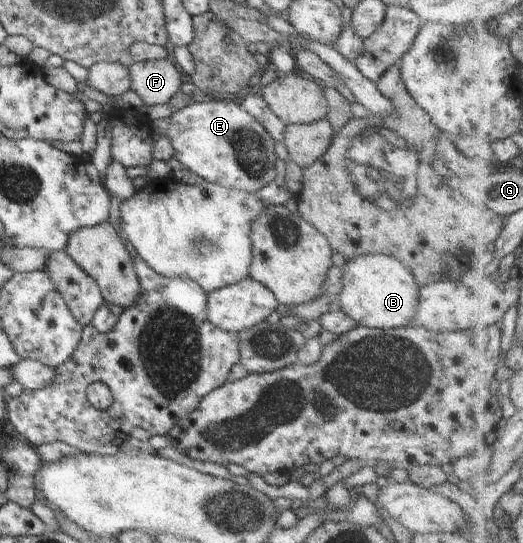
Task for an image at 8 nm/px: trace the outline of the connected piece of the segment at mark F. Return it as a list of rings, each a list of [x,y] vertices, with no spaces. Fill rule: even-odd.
[[[172,58],[147,62],[133,62],[127,67],[131,79],[131,91],[143,101],[143,105],[167,104],[187,80]]]

